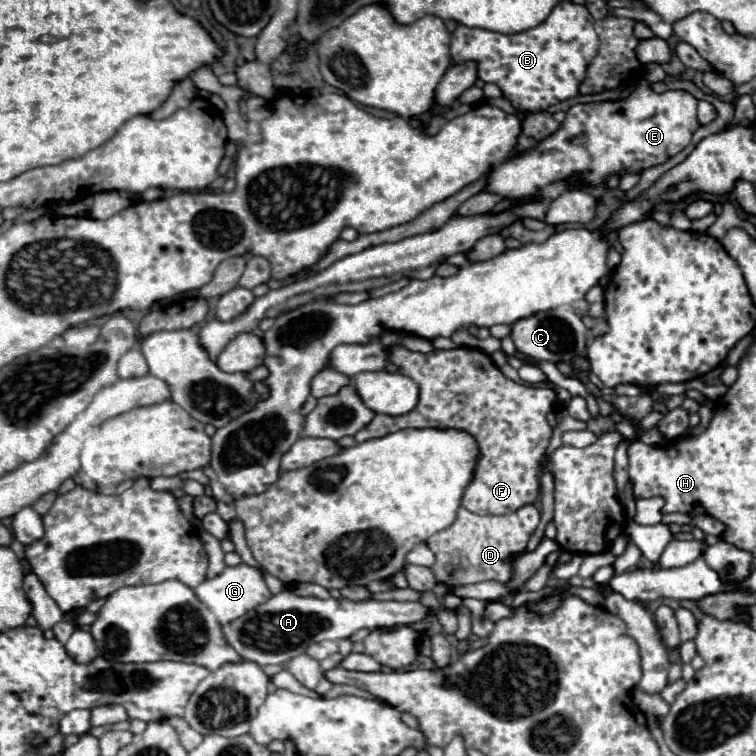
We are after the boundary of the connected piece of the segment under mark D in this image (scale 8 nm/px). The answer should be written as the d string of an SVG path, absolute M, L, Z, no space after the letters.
M534 505L520 507L510 515L476 515L460 507L456 521L428 539L428 545L436 555L432 571L438 583L452 587L480 581L506 583L514 575L514 561L526 553L526 545L538 523L540 513Z

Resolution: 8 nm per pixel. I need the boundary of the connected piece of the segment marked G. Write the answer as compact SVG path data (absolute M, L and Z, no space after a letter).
M236 565L236 567L226 567L220 575L202 581L196 589L194 589L196 597L216 615L216 619L226 625L242 615L246 615L246 611L252 611L254 607L266 603L272 595L262 579L262 573L250 565Z

